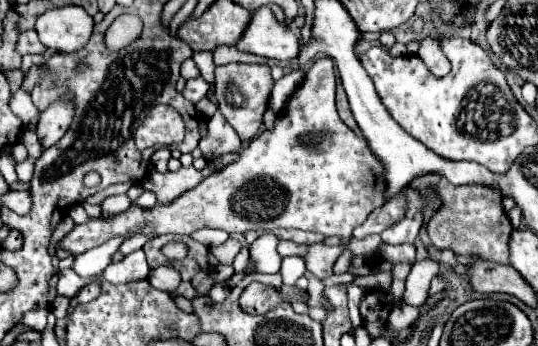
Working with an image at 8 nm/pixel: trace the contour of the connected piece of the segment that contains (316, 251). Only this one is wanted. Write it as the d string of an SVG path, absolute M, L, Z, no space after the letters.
M323 243L311 245L307 255L303 257L307 271L313 273L319 281L331 277L333 263L337 261L337 255L341 255L341 251L345 251L345 247L331 247L331 245L323 245Z

